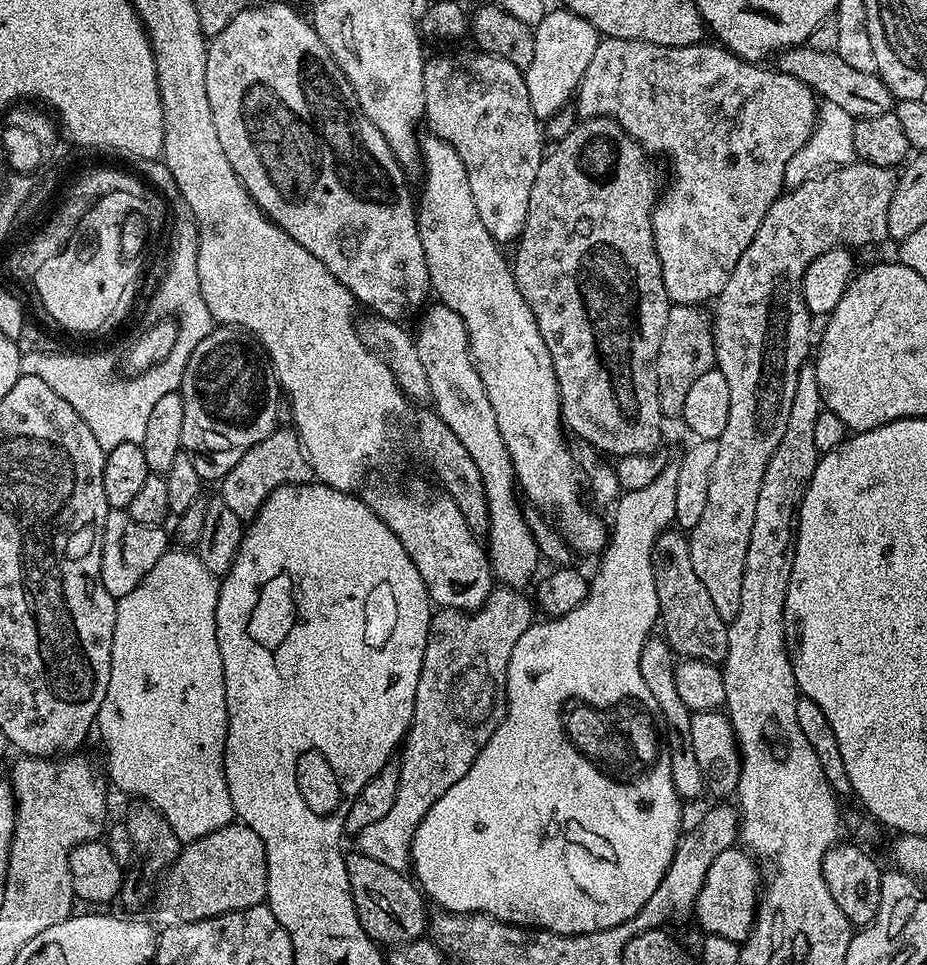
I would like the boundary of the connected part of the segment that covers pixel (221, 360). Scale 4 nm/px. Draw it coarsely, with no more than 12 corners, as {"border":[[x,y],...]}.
{"border":[[216,326],[179,394],[182,449],[219,481],[278,427],[282,393],[248,333]]}

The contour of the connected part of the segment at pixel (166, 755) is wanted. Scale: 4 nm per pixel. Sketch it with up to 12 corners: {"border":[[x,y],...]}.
{"border":[[220,580],[116,601],[106,776],[181,842],[233,823]]}

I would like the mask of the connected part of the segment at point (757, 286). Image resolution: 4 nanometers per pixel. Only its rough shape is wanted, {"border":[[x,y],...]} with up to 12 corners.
{"border":[[841,164],[785,191],[714,312],[730,386],[690,562],[742,606],[762,474],[814,317],[806,266],[888,240],[897,173]]}

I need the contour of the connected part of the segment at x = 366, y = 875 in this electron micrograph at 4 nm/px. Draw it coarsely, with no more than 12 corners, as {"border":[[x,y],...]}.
{"border":[[347,853],[362,930],[381,946],[408,944],[430,924],[405,873]]}

